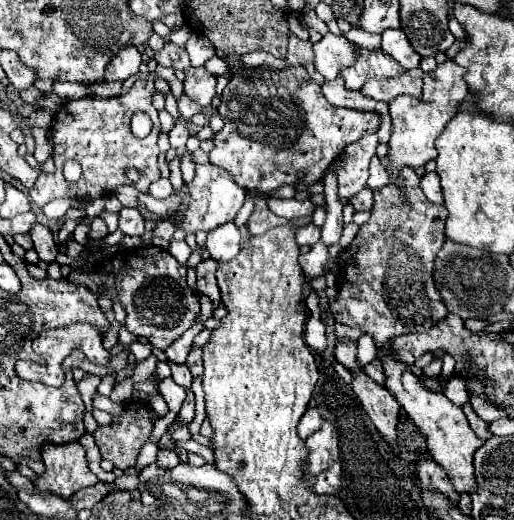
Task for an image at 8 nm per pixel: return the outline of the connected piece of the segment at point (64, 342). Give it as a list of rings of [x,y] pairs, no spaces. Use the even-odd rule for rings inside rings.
[[[72,324],[62,328],[52,328],[42,332],[32,348],[38,356],[46,360],[48,366],[60,366],[62,360],[74,350],[82,350],[92,364],[108,366],[110,352],[102,346],[102,330],[92,324]]]

